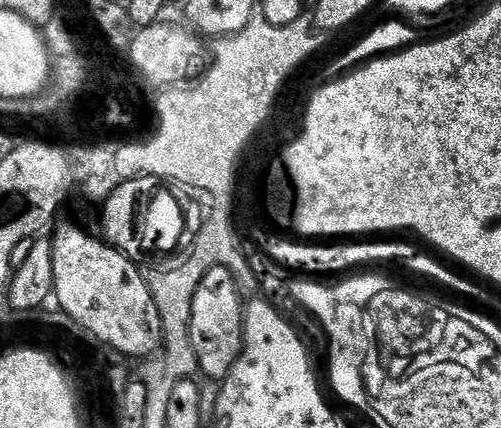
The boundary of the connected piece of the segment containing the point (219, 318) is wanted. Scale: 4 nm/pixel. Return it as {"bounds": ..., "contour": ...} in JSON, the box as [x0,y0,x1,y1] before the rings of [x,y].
{"bounds":[190,266,245,382],"contour":[[[214,266],[202,278],[194,294],[190,312],[190,342],[198,356],[201,374],[221,382],[239,357],[243,341],[243,312],[245,304],[233,274],[223,266]]]}

